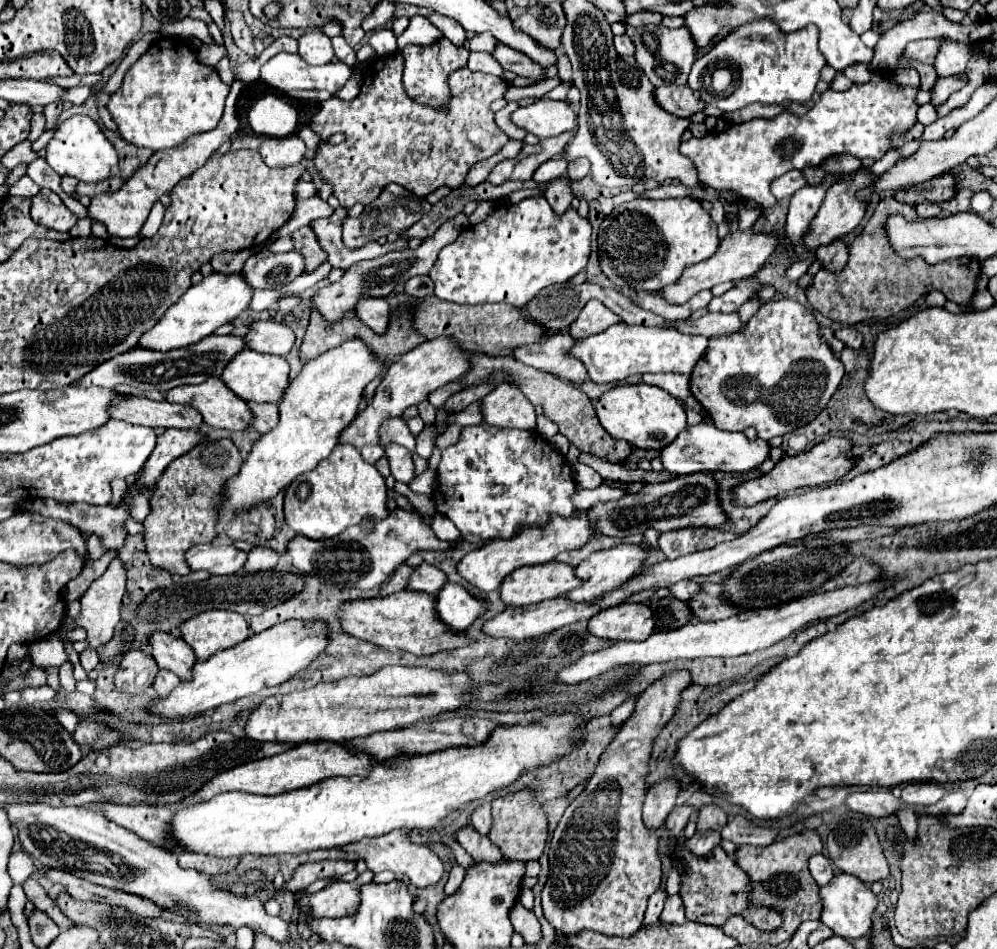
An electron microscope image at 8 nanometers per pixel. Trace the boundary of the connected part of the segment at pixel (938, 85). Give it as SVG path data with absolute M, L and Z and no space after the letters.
M951 75L951 77L937 77L933 89L931 89L931 105L941 105L949 99L951 93L959 91L967 85L967 75Z

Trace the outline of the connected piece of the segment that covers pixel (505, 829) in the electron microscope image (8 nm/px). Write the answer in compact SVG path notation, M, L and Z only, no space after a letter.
M521 791L515 795L499 797L491 803L493 807L493 827L489 839L503 851L505 859L513 861L531 861L539 859L547 841L547 817L543 807L533 799L529 791Z

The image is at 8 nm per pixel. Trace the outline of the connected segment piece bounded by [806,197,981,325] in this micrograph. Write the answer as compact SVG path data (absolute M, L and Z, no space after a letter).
M893 197L881 199L863 233L851 243L847 267L839 273L821 268L814 277L814 285L806 291L809 303L821 315L843 325L855 325L869 317L895 315L913 305L921 295L935 289L955 303L967 303L973 297L975 281L981 273L981 263L977 259L957 257L939 265L927 265L923 259L901 259L887 239L885 219L889 215L903 215L909 221L919 219L915 205L909 207L905 203L897 203Z

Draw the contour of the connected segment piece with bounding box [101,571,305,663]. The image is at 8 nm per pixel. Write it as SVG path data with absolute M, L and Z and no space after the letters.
M259 571L259 573L245 573L245 575L237 573L237 575L225 575L225 577L211 577L207 581L175 585L171 589L157 589L145 599L145 603L141 605L141 611L131 619L131 623L121 633L115 633L115 637L105 647L101 647L101 661L103 663L117 661L125 653L125 637L131 633L135 637L133 649L139 649L141 645L147 645L147 639L153 631L171 631L173 627L179 627L183 621L203 611L231 609L241 615L259 615L265 609L279 605L285 599L299 593L303 585L305 585L303 575L297 575L297 573Z

